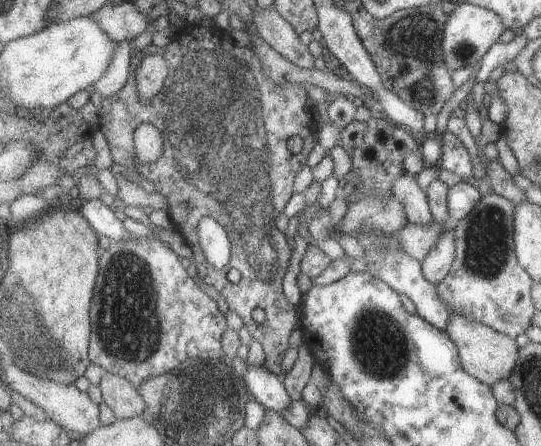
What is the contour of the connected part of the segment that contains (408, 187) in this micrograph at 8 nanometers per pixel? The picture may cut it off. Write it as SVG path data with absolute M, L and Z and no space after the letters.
M402 170L402 173L392 181L392 194L403 205L408 224L430 225L432 223L424 190L418 187L412 174Z

